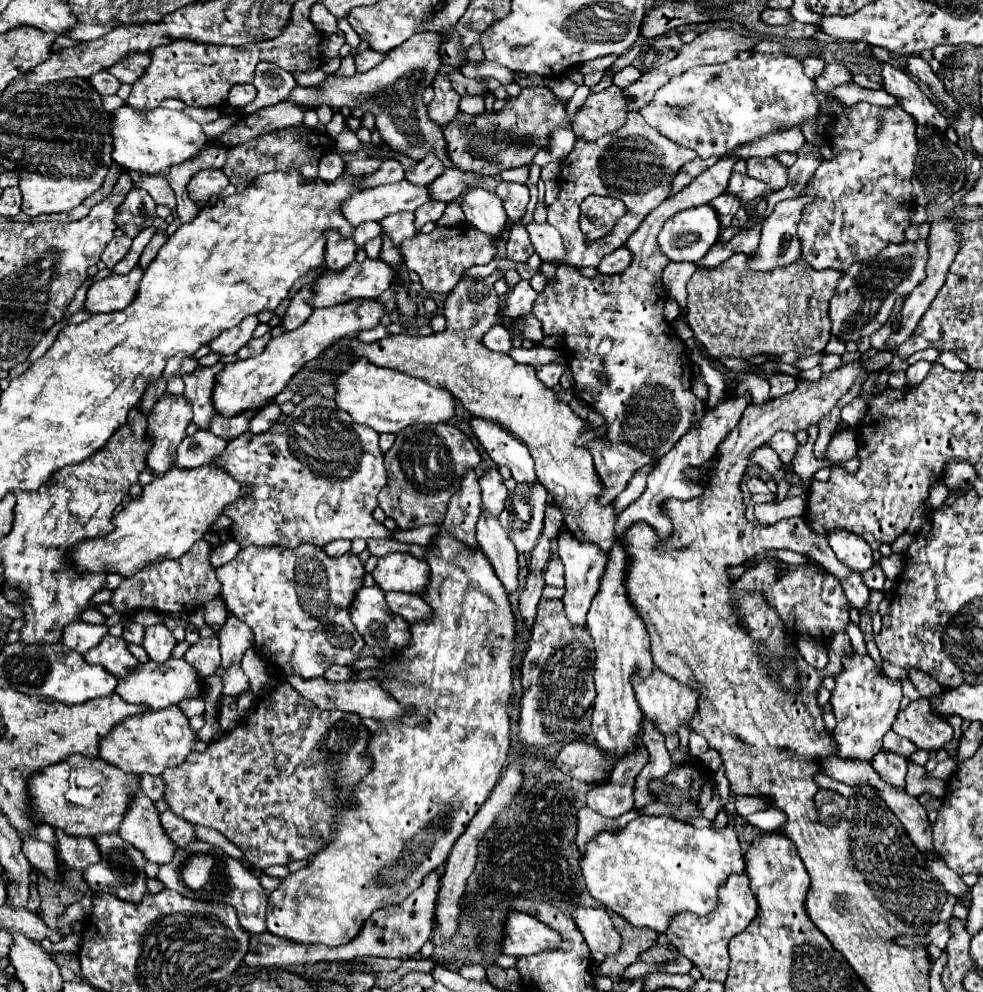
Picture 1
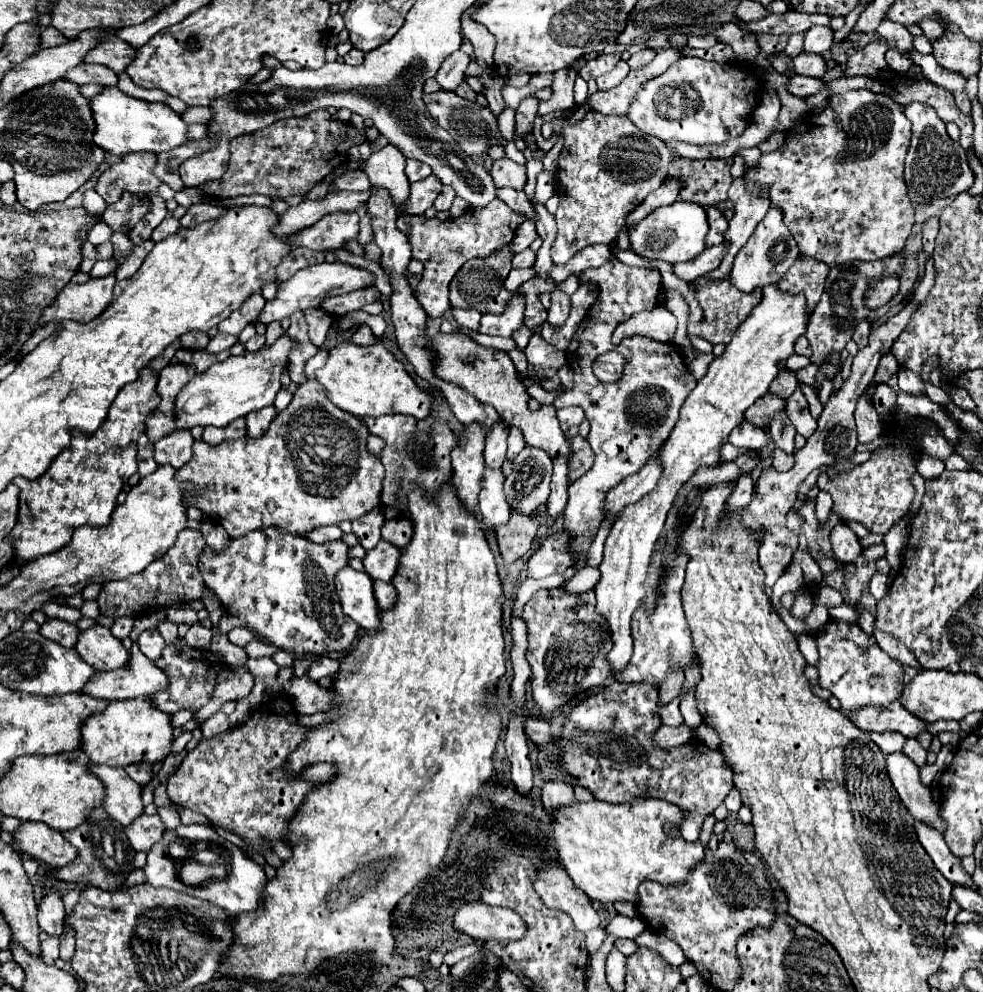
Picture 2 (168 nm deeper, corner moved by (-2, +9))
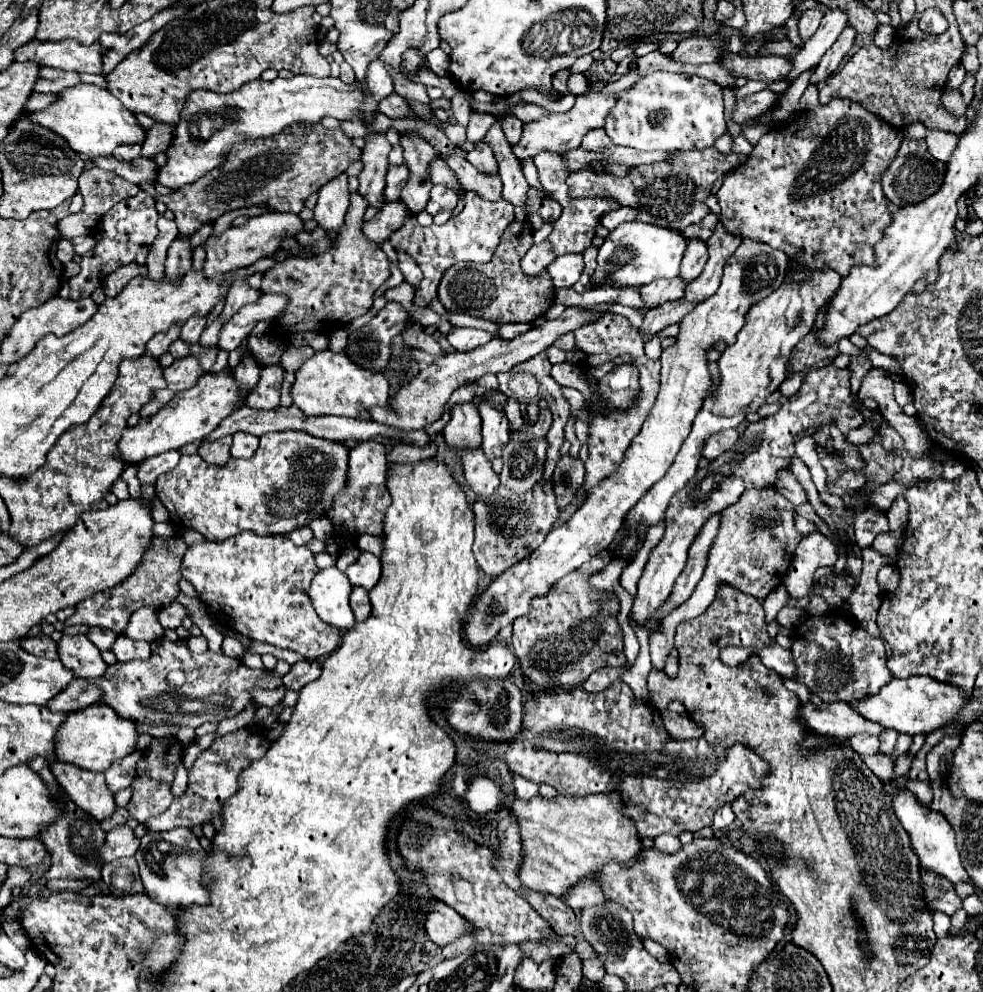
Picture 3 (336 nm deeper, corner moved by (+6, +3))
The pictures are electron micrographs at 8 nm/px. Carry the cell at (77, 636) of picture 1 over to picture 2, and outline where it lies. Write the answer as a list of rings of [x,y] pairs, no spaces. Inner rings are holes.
[[[48,619],[42,627],[40,627],[40,633],[62,645],[62,647],[74,647],[76,645],[76,639],[78,639],[78,627],[72,625],[72,623],[66,623],[66,621],[60,621],[60,619]]]

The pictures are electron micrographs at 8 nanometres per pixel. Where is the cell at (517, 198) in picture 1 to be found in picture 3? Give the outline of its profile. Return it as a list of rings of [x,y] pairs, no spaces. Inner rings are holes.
[[[484,141],[476,143],[476,147],[468,153],[468,161],[486,175],[498,175],[498,161],[494,159],[494,153],[490,149],[490,145],[486,145]]]

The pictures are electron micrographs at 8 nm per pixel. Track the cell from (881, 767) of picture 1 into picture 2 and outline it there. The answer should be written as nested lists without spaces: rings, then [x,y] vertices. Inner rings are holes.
[[[892,753],[886,757],[886,767],[894,789],[898,791],[902,803],[910,811],[910,815],[936,831],[946,831],[946,821],[940,815],[940,803],[932,797],[930,789],[922,785],[918,767],[902,753]]]

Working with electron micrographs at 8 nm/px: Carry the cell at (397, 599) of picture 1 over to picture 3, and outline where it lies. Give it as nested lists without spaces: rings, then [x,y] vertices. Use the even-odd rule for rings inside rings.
[[[362,587],[352,589],[350,607],[354,611],[356,621],[366,621],[366,617],[370,617],[370,613],[372,613],[372,605],[370,605],[370,599],[368,599],[368,589],[362,589]]]

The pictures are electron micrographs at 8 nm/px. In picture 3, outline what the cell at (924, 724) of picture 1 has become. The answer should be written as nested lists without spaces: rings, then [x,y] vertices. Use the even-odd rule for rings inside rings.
[[[846,701],[824,703],[820,707],[814,703],[806,703],[802,705],[802,723],[820,735],[830,735],[836,739],[848,739],[858,733],[878,737],[886,731],[886,727],[882,727],[880,723],[864,719]]]

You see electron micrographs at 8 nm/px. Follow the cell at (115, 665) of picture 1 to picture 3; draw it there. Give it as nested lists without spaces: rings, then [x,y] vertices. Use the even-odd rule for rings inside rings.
[[[64,635],[58,641],[60,661],[76,677],[98,679],[106,671],[106,661],[100,655],[100,649],[86,635]]]

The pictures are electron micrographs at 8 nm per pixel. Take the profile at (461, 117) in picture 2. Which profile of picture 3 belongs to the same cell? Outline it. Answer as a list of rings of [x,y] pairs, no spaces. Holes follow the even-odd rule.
[[[398,93],[386,97],[382,101],[382,105],[378,105],[378,111],[388,115],[390,119],[396,119],[396,117],[408,117],[408,113],[412,111],[412,107],[406,103],[404,97],[400,97]]]

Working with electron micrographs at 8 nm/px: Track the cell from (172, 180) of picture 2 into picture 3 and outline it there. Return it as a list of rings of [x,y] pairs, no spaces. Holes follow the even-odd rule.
[[[98,157],[94,159],[94,163],[102,169],[112,169],[114,173],[120,173],[120,177],[124,177],[126,181],[130,183],[154,183],[156,181],[156,175],[158,175],[158,165],[154,159],[146,159],[146,157],[140,157],[136,159],[134,163],[122,163],[114,157]]]

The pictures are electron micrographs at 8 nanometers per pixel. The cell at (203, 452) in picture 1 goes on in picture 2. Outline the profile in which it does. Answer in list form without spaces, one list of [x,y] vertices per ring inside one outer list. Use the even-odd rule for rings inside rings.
[[[174,431],[166,435],[166,439],[160,439],[158,443],[154,443],[154,459],[158,465],[172,465],[180,469],[190,461],[192,445],[194,445],[194,439],[190,431]]]

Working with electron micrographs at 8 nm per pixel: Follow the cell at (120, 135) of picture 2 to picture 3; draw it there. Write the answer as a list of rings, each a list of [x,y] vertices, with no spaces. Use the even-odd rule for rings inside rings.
[[[78,83],[70,89],[64,89],[62,93],[58,93],[56,103],[52,103],[48,109],[34,111],[32,117],[40,125],[62,135],[70,149],[88,159],[110,157],[116,147],[144,143],[146,139],[146,129],[138,123],[132,111],[128,111],[110,91],[88,83]]]

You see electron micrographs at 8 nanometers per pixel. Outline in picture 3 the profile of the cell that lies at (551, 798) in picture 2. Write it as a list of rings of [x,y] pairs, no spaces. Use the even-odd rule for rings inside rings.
[[[514,775],[514,789],[516,789],[516,797],[522,801],[530,801],[530,797],[540,795],[540,785],[530,779],[524,779],[520,775]]]

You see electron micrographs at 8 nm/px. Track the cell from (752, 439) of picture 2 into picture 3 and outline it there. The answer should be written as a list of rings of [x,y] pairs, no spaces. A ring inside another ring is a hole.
[[[728,429],[722,433],[714,433],[714,437],[706,439],[706,445],[702,449],[702,455],[708,459],[720,457],[722,453],[726,453],[728,449],[732,449],[732,445],[738,441],[738,431],[736,429]]]

